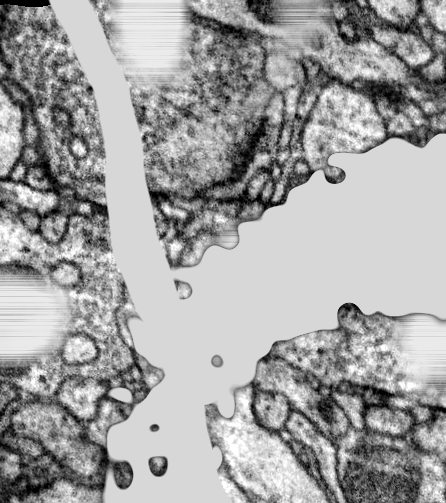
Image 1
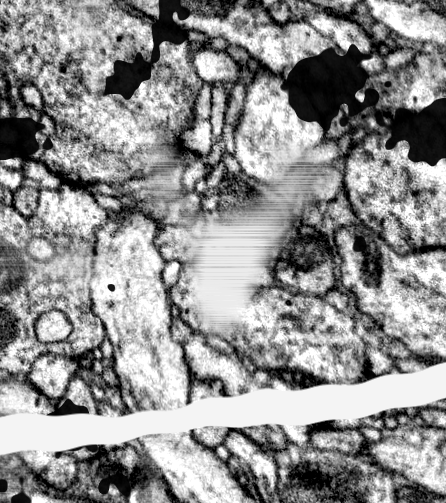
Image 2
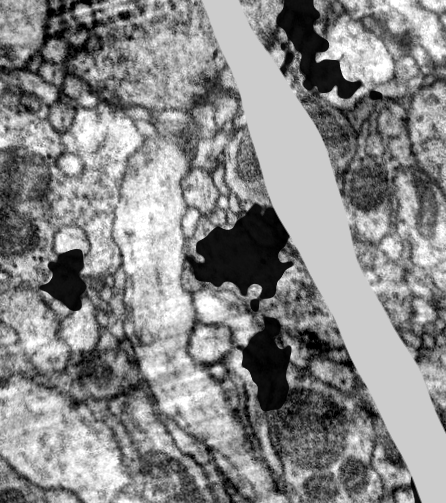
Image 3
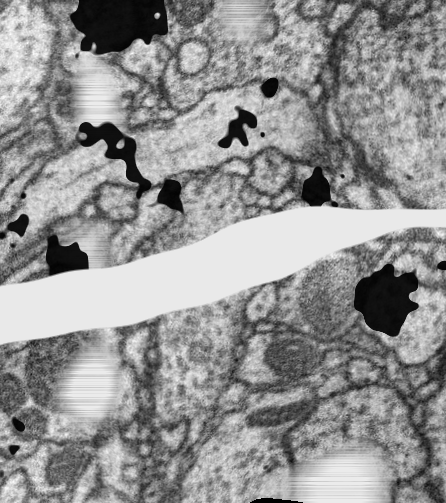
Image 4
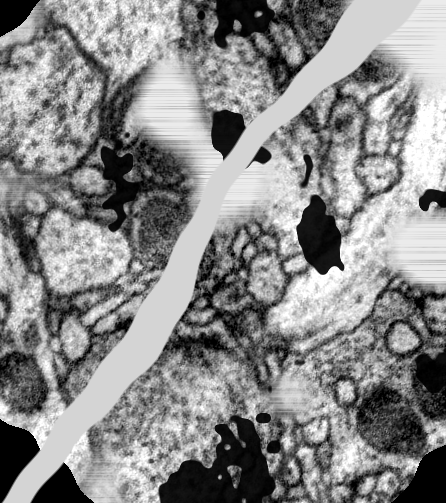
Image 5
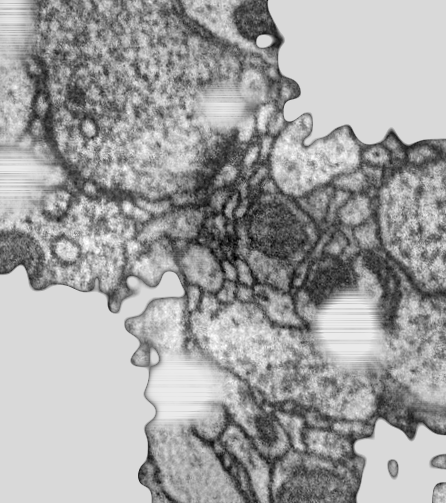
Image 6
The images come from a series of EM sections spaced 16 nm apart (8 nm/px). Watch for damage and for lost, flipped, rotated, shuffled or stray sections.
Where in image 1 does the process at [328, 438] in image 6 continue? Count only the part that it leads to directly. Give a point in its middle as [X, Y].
[381, 419]

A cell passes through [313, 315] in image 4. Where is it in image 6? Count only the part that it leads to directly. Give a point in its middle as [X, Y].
[275, 237]

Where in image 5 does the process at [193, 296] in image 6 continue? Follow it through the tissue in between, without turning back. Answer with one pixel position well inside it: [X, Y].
[291, 266]

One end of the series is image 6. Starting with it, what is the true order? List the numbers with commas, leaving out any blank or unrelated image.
6, 1, 5, 2, 3, 4

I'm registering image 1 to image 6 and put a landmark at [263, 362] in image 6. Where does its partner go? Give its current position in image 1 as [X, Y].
[313, 347]

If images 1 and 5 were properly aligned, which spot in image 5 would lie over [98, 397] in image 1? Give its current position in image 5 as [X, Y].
[436, 299]

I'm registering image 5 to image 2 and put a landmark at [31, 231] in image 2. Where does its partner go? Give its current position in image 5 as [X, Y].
[336, 409]

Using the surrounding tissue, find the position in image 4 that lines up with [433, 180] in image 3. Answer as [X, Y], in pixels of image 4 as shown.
[309, 415]

